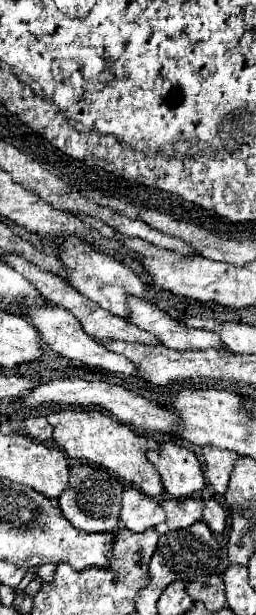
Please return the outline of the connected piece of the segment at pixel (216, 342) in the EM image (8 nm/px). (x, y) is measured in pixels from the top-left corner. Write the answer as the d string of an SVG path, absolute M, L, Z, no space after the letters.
M128 296L126 300L130 316L128 322L156 336L156 340L172 350L206 350L216 348L222 350L222 340L214 332L194 330L184 326L182 322L170 318L166 312L156 308L152 302L146 302L138 296Z

